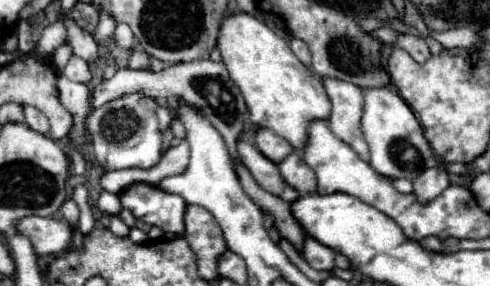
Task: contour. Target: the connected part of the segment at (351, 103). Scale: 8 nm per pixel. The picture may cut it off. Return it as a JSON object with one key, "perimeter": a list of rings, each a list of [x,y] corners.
{"perimeter":[[[323,78],[323,86],[333,104],[327,120],[331,132],[347,142],[363,160],[369,160],[369,148],[363,140],[361,118],[363,118],[363,90],[355,84],[347,84],[335,78]]]}

